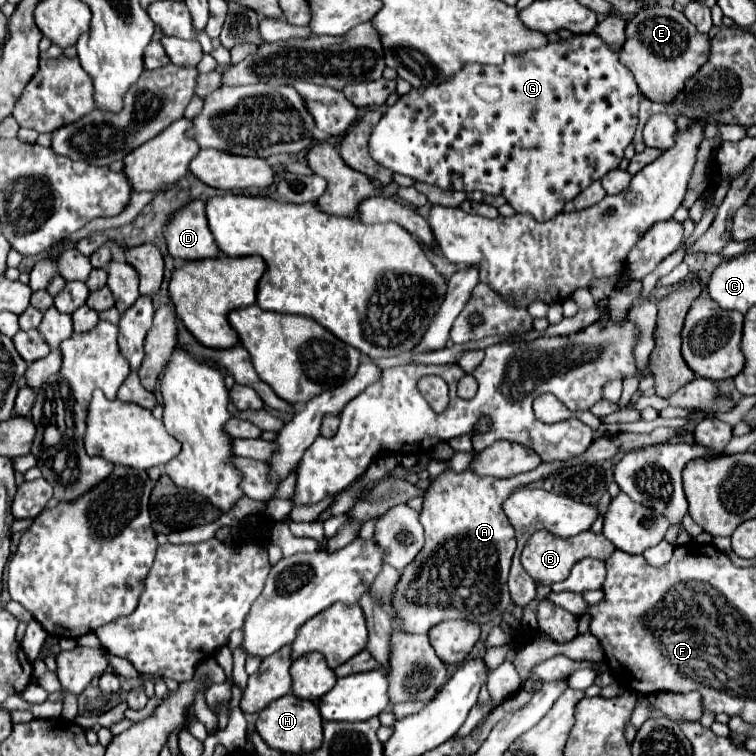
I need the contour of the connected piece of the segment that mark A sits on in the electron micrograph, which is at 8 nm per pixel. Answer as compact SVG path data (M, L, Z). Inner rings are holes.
M654 428L648 434L600 434L592 440L584 454L566 462L542 462L538 468L512 478L482 478L472 470L464 470L460 474L444 470L430 482L428 490L424 492L424 504L420 512L420 524L424 526L426 534L424 548L418 558L414 558L414 562L402 570L402 578L394 588L392 606L396 620L402 624L402 632L428 634L428 630L438 622L456 618L486 624L502 616L512 606L506 580L510 572L510 560L516 550L516 538L514 528L502 512L502 502L518 486L544 480L562 468L572 468L584 462L602 462L616 454L660 444L682 432L686 430Z

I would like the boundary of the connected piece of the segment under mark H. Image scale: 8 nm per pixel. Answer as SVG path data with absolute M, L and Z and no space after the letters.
M286 694L270 702L270 706L258 714L256 730L270 748L276 748L280 752L304 754L322 746L322 716L318 714L318 708L312 702L294 698L294 694Z

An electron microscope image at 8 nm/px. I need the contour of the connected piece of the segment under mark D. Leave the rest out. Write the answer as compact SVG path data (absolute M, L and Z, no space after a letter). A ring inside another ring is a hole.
M194 200L174 214L172 222L166 228L166 242L168 242L170 256L176 260L204 260L204 258L214 258L220 254L218 244L214 242L214 236L208 228L206 210L204 210L202 200Z

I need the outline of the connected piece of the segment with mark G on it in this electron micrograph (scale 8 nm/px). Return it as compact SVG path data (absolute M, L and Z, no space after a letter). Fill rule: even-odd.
M574 34L570 40L550 42L538 50L526 50L526 54L508 54L506 62L502 66L484 66L476 62L468 62L458 70L458 74L452 74L446 82L438 86L422 86L422 90L412 88L408 94L400 96L400 100L394 106L388 106L380 122L374 126L370 134L370 156L374 162L382 164L390 172L402 174L412 178L414 182L426 182L434 184L442 190L462 190L462 192L474 192L480 190L484 194L504 196L506 202L520 214L528 214L538 222L546 222L562 212L564 204L570 198L576 198L590 182L600 180L610 170L618 168L624 148L632 142L634 130L638 124L638 104L640 104L640 90L632 76L632 72L620 62L618 54L598 38L598 34Z

